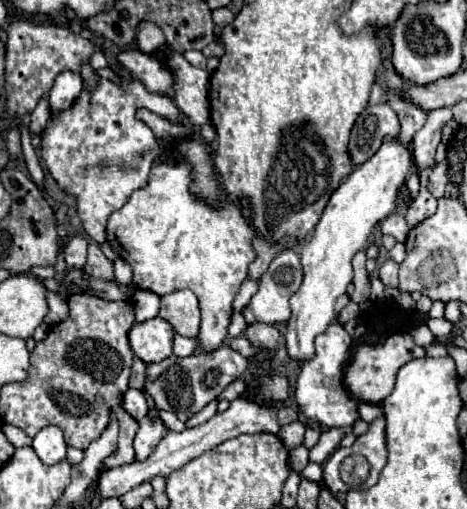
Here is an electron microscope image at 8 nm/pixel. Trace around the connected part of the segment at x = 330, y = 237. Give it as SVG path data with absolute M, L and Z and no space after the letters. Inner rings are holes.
M384 140L380 150L362 166L356 166L352 174L346 176L332 192L320 222L316 224L308 242L302 244L300 258L304 266L304 280L298 292L290 298L292 316L286 332L288 354L298 362L312 356L314 338L324 332L328 324L332 324L336 314L334 302L352 282L352 258L356 252L366 250L368 236L372 234L374 226L394 212L400 186L404 184L410 166L410 148L402 146L398 140Z

